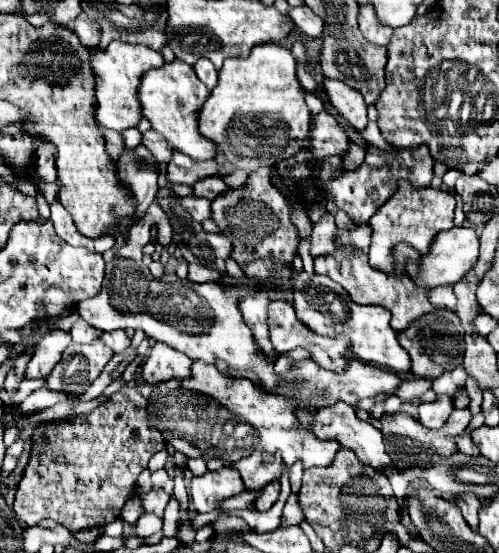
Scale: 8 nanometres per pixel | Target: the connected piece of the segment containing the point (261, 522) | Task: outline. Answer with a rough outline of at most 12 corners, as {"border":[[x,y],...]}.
{"border":[[283,464],[281,491],[265,512],[229,510],[241,517],[255,533],[271,532],[281,523],[284,505],[291,494],[289,468]]}

